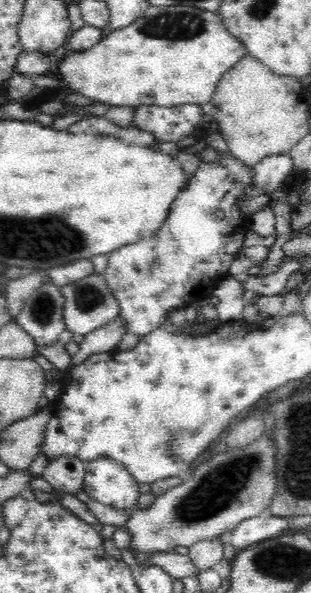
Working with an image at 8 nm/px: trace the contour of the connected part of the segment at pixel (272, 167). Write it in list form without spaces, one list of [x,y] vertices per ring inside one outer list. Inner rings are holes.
[[[289,154],[272,155],[253,167],[253,187],[269,197],[292,175],[293,159]]]

